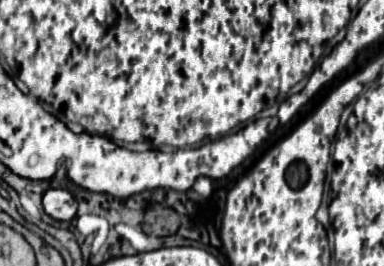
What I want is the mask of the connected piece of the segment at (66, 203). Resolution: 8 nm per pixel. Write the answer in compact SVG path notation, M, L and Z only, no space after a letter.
M48 189L44 193L44 211L58 221L70 221L74 219L78 211L78 203L74 195L66 189Z

